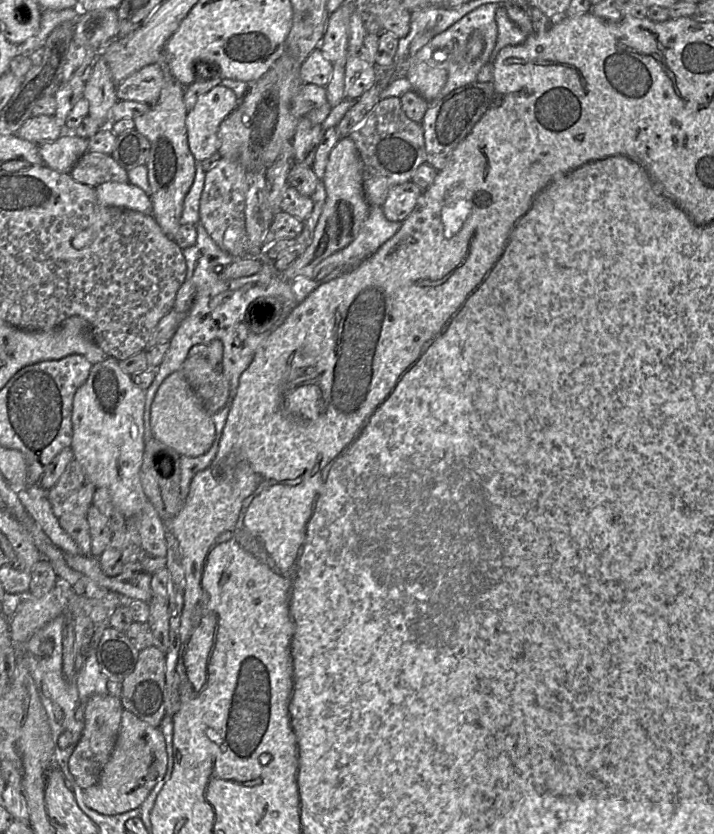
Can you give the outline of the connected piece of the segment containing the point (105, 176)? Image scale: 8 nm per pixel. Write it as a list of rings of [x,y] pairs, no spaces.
[[[89,151],[77,161],[69,174],[75,181],[91,187],[109,181],[128,182],[128,171],[111,155]]]

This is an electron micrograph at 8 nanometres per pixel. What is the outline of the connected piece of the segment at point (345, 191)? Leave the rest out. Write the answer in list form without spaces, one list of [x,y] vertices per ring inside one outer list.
[[[340,138],[334,146],[321,182],[327,193],[322,214],[310,243],[300,251],[297,259],[289,267],[279,273],[287,282],[311,274],[322,260],[348,246],[357,237],[368,216],[370,206],[363,191],[363,164],[351,138]]]

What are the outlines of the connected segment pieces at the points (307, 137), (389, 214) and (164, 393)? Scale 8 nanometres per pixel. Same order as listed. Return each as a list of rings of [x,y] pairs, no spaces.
[[[306,116],[300,117],[292,139],[294,162],[312,166],[322,135],[321,124],[312,123]]]
[[[406,182],[390,189],[381,206],[385,217],[392,222],[404,221],[414,210],[423,189],[413,182]]]
[[[181,371],[167,376],[159,386],[150,409],[152,435],[180,456],[197,457],[212,446],[216,430],[211,414],[203,405]]]

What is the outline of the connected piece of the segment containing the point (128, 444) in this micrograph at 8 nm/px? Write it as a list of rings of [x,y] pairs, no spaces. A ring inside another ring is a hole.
[[[108,356],[104,361],[93,364],[86,382],[77,389],[73,399],[71,448],[73,456],[84,473],[96,487],[106,488],[113,504],[126,519],[134,519],[144,552],[165,557],[167,553],[167,526],[160,518],[151,501],[143,491],[140,469],[144,453],[144,408],[146,392],[136,386],[131,376],[121,370],[118,360]]]

